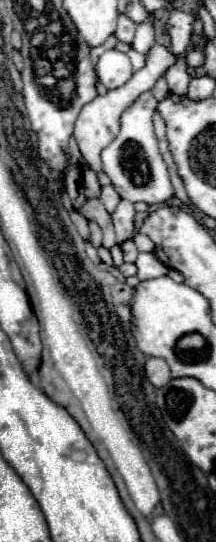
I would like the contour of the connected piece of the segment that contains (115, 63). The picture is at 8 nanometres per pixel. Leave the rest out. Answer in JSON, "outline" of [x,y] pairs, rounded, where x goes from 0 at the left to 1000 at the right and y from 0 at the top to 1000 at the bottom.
{"outline":[[[551,92],[477,96],[449,114],[449,140],[505,166],[569,159],[616,140],[616,122],[597,114],[597,103]]]}

